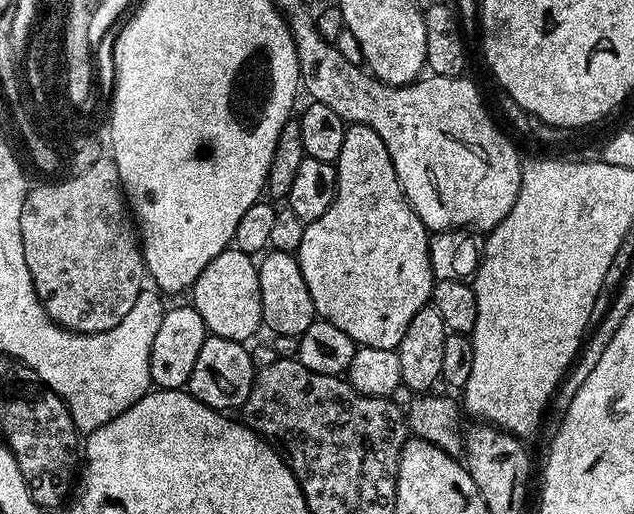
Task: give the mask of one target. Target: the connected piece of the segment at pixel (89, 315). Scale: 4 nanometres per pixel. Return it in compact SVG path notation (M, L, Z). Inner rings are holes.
M106 155L99 157L92 167L70 175L67 181L38 185L35 189L33 186L20 211L20 239L24 243L24 263L28 263L44 311L56 324L73 333L99 333L116 327L128 315L132 303L136 303L136 295L140 295L148 277L140 233L123 194L118 168Z

